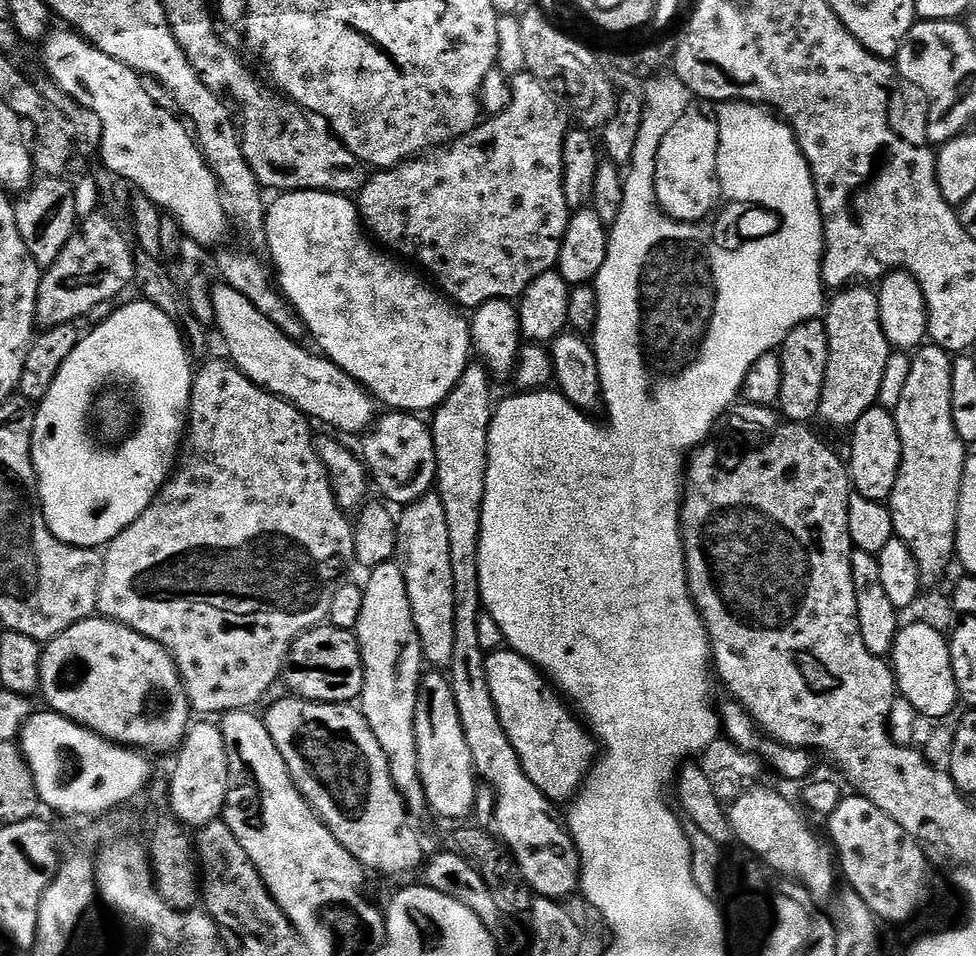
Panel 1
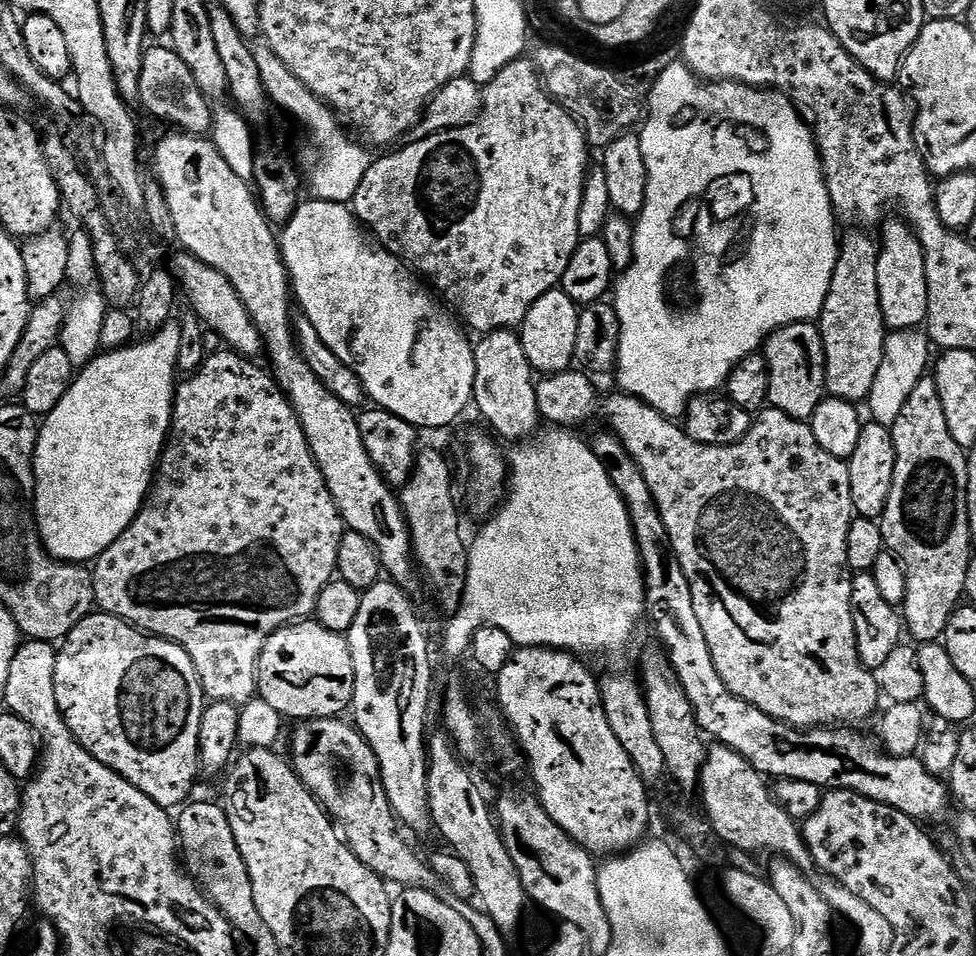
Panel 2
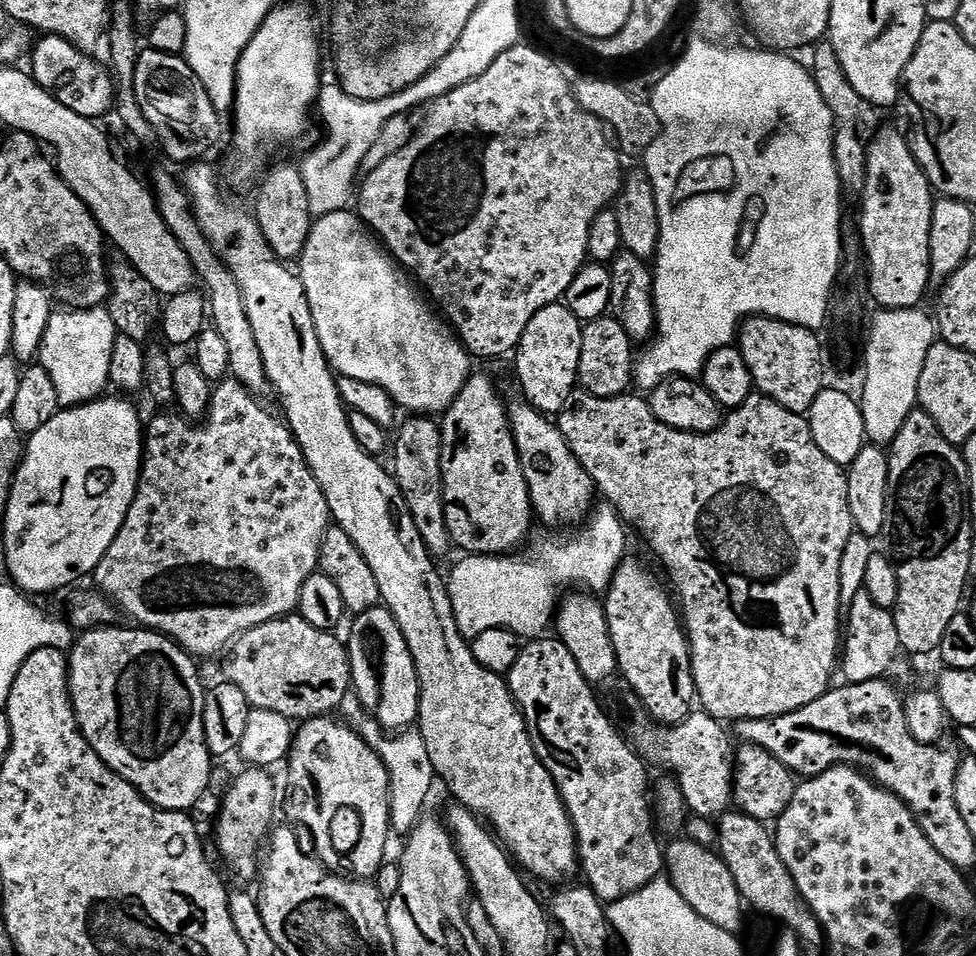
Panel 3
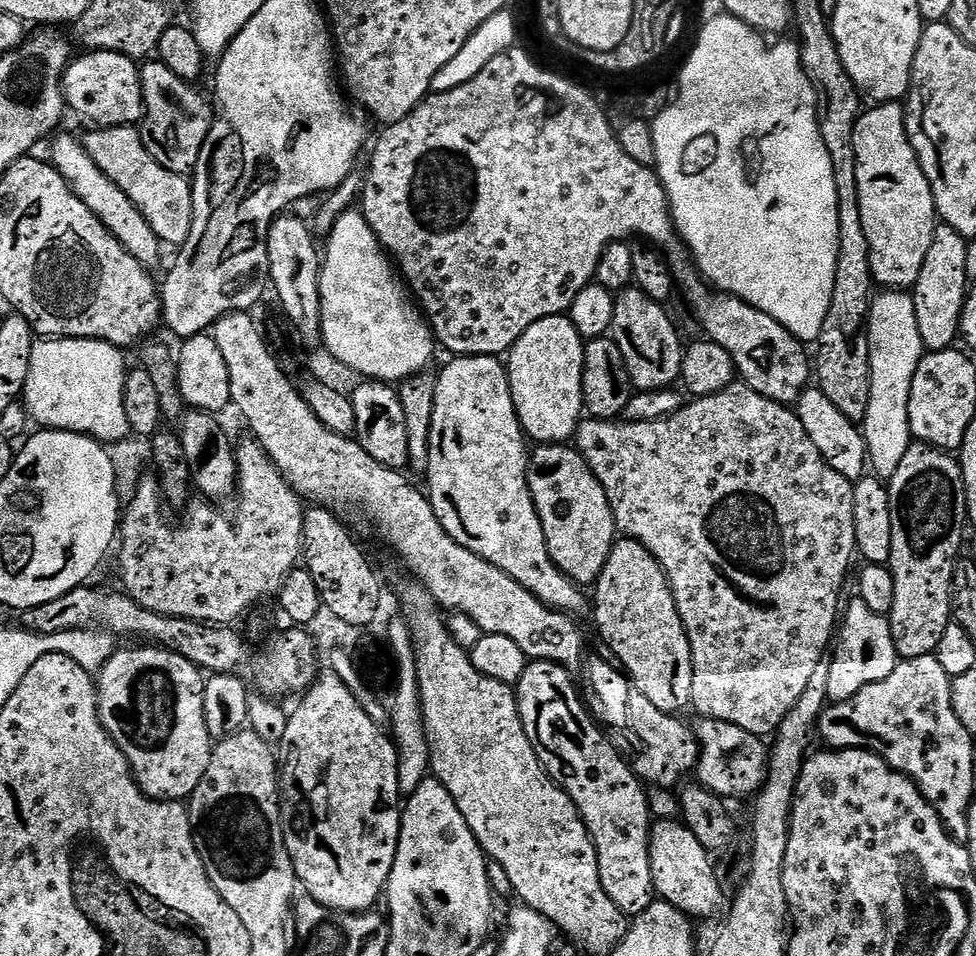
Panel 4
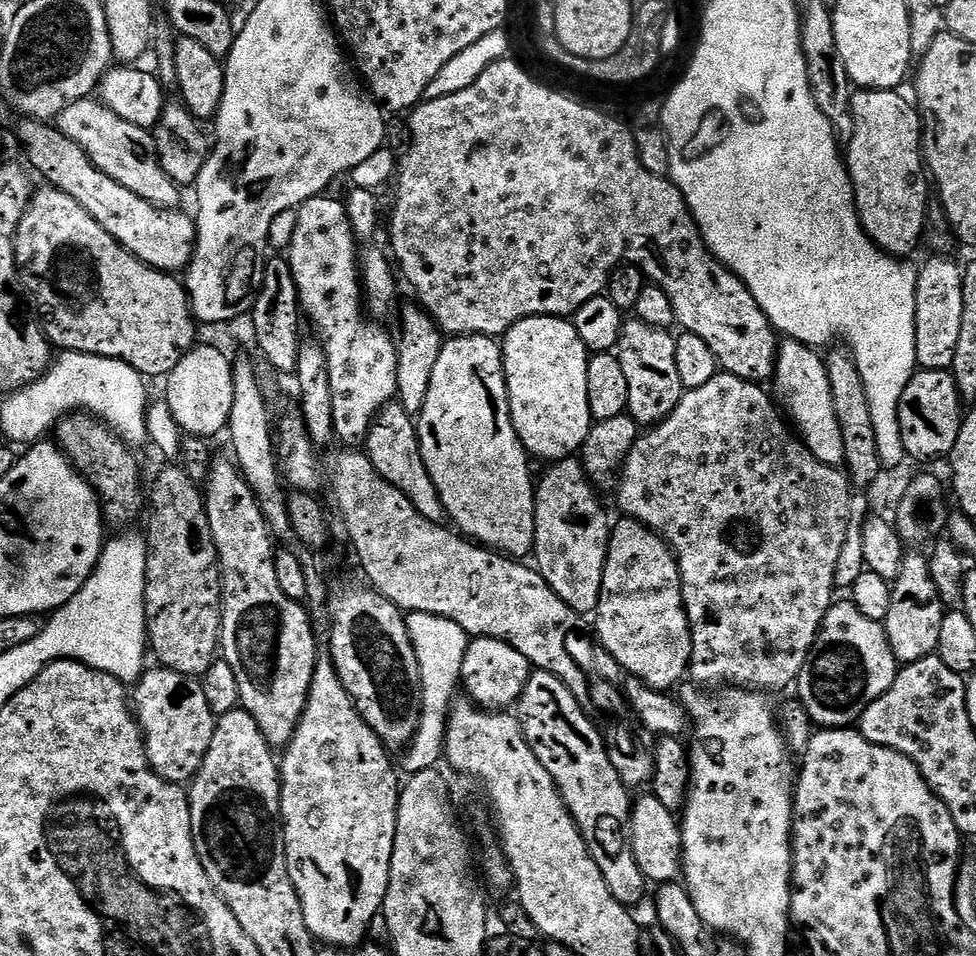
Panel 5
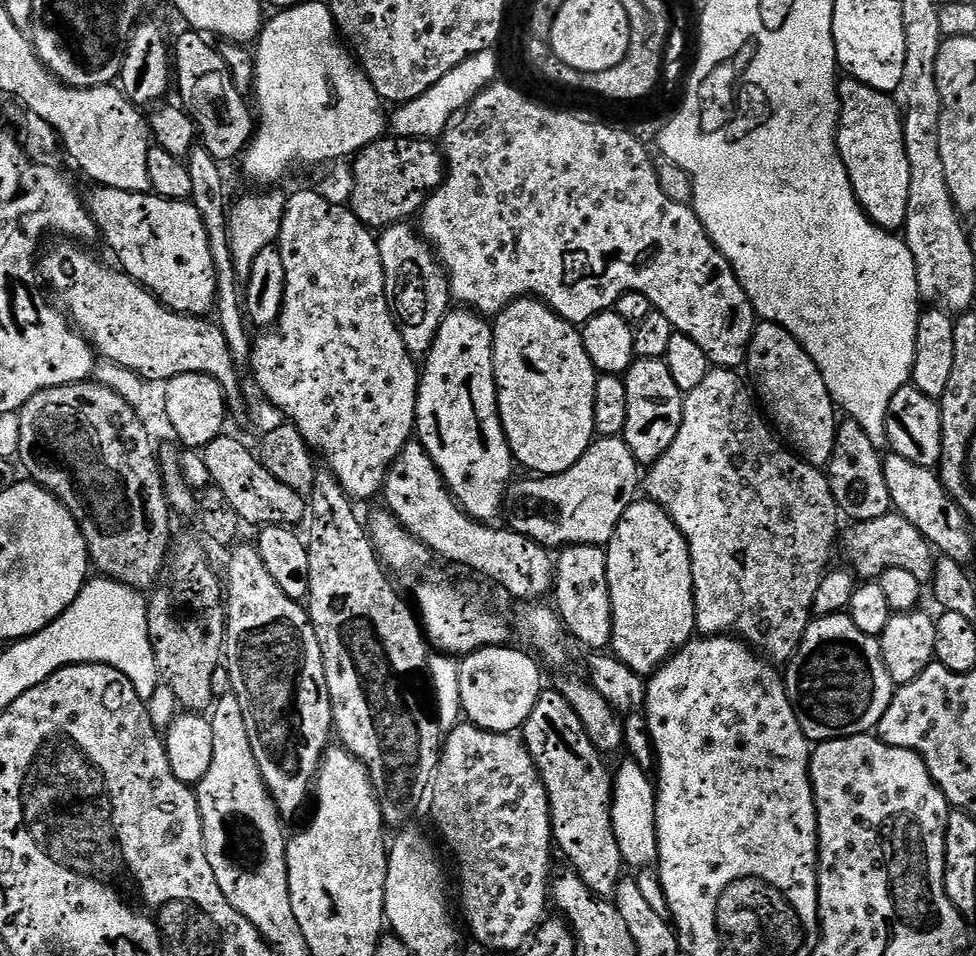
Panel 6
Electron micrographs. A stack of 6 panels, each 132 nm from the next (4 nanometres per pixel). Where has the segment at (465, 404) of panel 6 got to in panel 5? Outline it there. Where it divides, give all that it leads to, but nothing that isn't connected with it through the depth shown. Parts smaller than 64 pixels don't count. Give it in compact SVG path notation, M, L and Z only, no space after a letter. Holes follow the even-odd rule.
M453 336L445 339L442 346L442 354L438 354L438 363L434 365L434 375L430 377L430 390L426 390L426 402L418 413L416 424L416 437L420 440L420 453L424 469L430 474L430 478L436 487L436 493L440 495L440 504L444 507L447 519L467 539L489 549L495 550L509 558L524 558L524 555L533 551L536 542L536 489L534 476L528 469L530 457L525 452L518 434L514 430L514 422L510 414L510 402L508 401L508 387L504 377L504 354L501 345L491 336Z

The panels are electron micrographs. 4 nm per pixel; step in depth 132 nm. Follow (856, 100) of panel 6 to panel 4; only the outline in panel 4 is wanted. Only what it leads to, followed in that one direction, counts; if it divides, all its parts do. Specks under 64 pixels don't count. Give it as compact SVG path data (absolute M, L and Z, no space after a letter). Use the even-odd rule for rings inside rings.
M876 102L861 111L854 126L854 154L858 178L858 206L862 210L862 230L866 230L866 242L870 242L870 266L872 278L877 285L887 290L911 290L922 274L922 262L934 234L938 217L936 203L928 176L924 172L921 157L916 157L916 148L908 137L908 120L904 117L905 105L900 102Z

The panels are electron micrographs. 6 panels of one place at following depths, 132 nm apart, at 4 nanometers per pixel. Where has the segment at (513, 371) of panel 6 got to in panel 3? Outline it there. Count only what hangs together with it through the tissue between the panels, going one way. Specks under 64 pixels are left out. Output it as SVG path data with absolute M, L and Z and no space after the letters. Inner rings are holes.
M561 302L551 304L534 318L516 347L516 376L520 379L523 399L545 414L559 414L568 407L573 399L572 391L578 388L578 358L582 354L582 321ZM572 396L572 397L571 397ZM553 412L553 413L552 413Z

